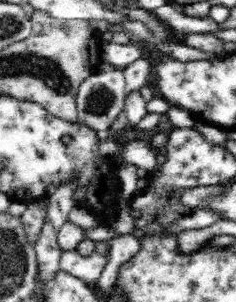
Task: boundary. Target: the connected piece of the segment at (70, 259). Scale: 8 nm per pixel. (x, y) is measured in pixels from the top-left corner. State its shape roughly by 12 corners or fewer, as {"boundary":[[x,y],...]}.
{"boundary":[[110,244],[87,257],[63,249],[59,269],[93,285],[107,265]]}

